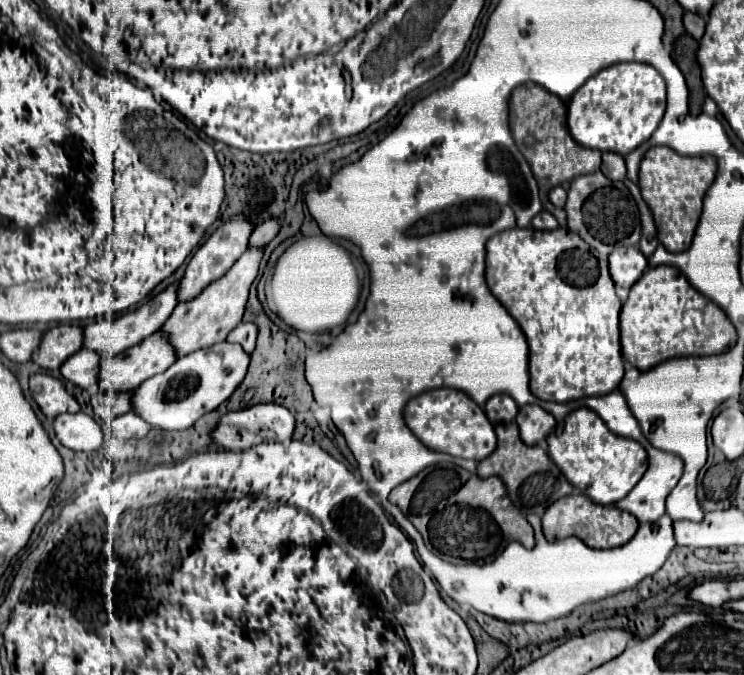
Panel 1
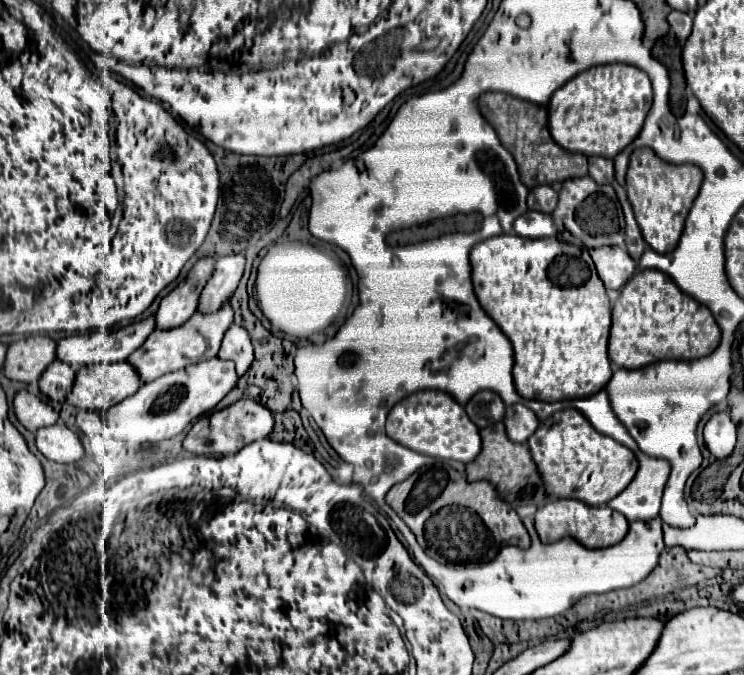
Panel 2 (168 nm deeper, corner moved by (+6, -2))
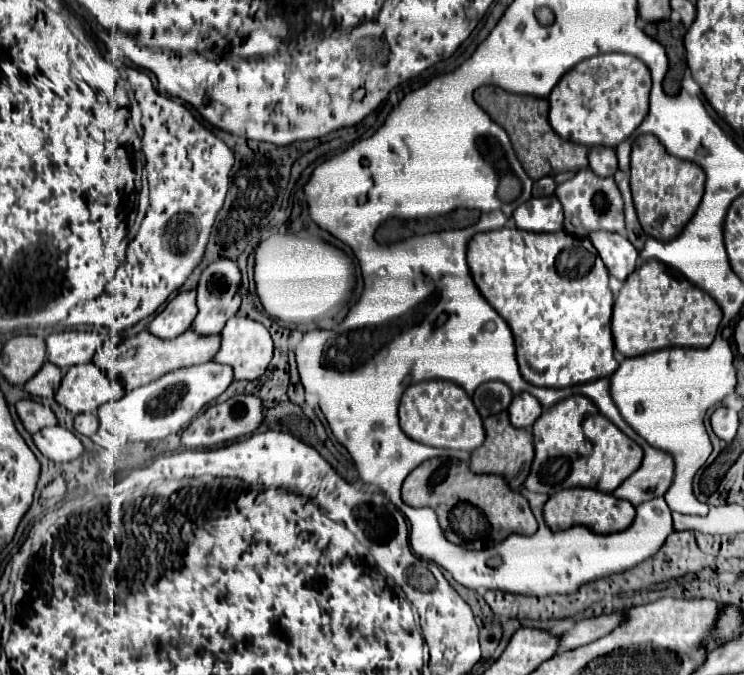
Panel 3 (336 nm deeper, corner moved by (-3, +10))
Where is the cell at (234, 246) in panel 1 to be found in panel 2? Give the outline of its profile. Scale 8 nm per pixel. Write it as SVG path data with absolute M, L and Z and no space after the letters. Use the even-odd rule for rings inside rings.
M214 256L200 258L188 272L188 276L170 294L162 298L160 308L156 312L158 328L176 328L192 316L192 312L198 308L198 300L204 286L212 278L214 264L216 264Z

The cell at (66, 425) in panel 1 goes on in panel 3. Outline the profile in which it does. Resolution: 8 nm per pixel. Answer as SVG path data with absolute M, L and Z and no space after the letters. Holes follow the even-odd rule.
M61 426L43 428L41 432L33 434L33 442L51 462L71 462L83 454L83 444L79 438Z

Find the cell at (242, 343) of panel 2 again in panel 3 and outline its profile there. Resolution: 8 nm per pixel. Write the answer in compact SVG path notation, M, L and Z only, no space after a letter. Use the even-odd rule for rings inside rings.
M233 316L223 332L221 332L221 348L219 352L215 354L213 362L219 362L219 364L229 364L235 372L235 380L247 380L247 382L253 382L257 380L269 366L273 358L273 340L271 340L271 334L269 330L251 320L251 318L239 318L239 316Z

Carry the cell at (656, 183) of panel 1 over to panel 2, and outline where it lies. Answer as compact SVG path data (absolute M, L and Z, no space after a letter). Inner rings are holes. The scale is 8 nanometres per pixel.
M638 148L632 152L626 174L628 200L634 208L642 236L652 250L666 254L678 246L686 216L700 192L702 178L702 170L694 164L668 164L650 148Z

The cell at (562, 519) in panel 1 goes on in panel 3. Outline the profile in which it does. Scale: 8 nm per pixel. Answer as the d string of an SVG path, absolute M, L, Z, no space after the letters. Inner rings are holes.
M567 488L567 490L553 494L547 500L543 516L545 516L547 526L553 532L571 528L575 524L583 524L597 534L613 534L613 532L621 532L621 530L629 528L629 524L635 518L635 508L627 500L619 500L607 492L599 492L593 488Z

